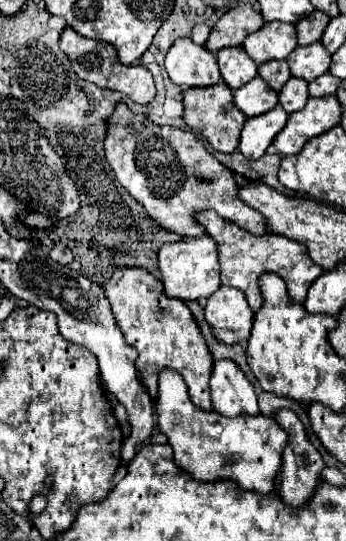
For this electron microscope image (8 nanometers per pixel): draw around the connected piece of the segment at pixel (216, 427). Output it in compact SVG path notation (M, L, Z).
M162 370L158 380L158 426L174 448L174 462L194 480L218 482L232 480L244 490L272 494L278 490L278 474L288 434L270 416L236 416L226 418L218 412L206 412L192 404L188 386L174 370Z

